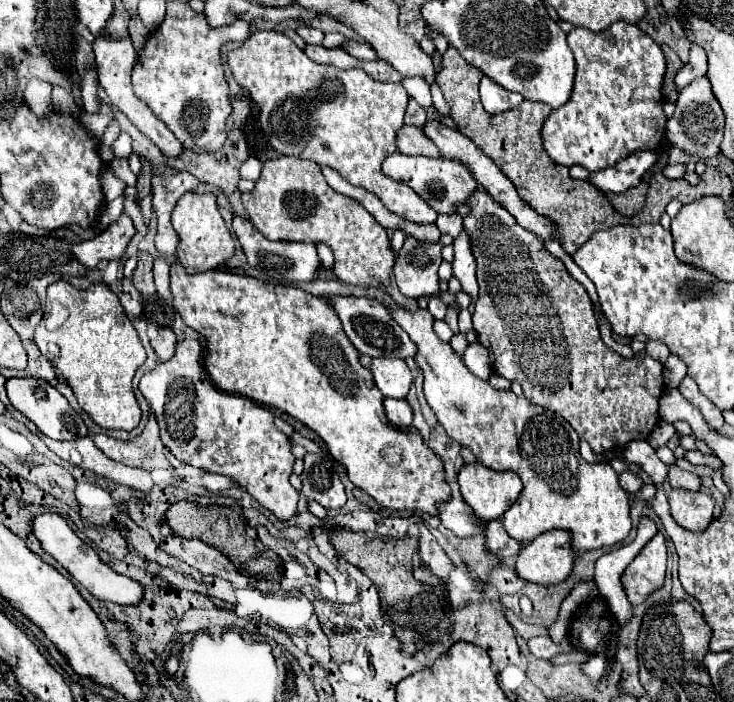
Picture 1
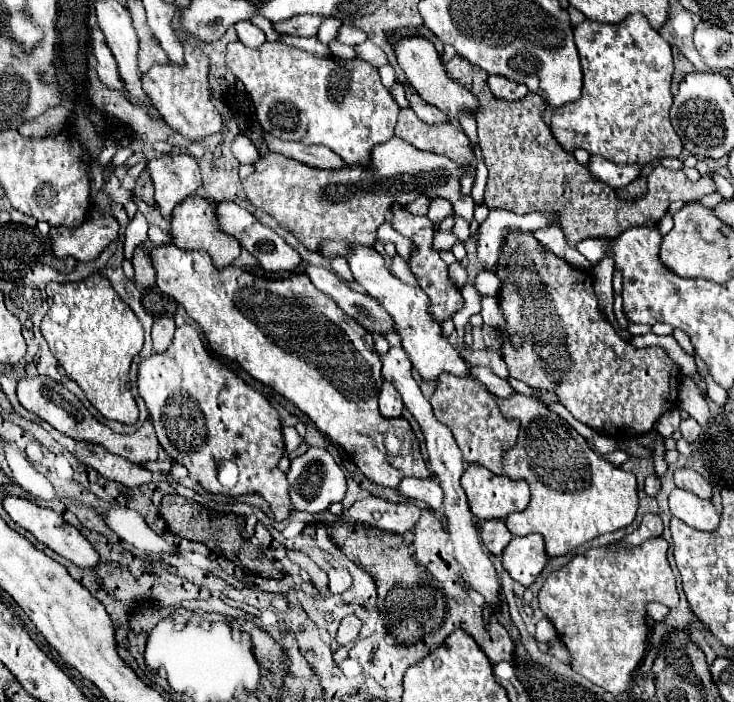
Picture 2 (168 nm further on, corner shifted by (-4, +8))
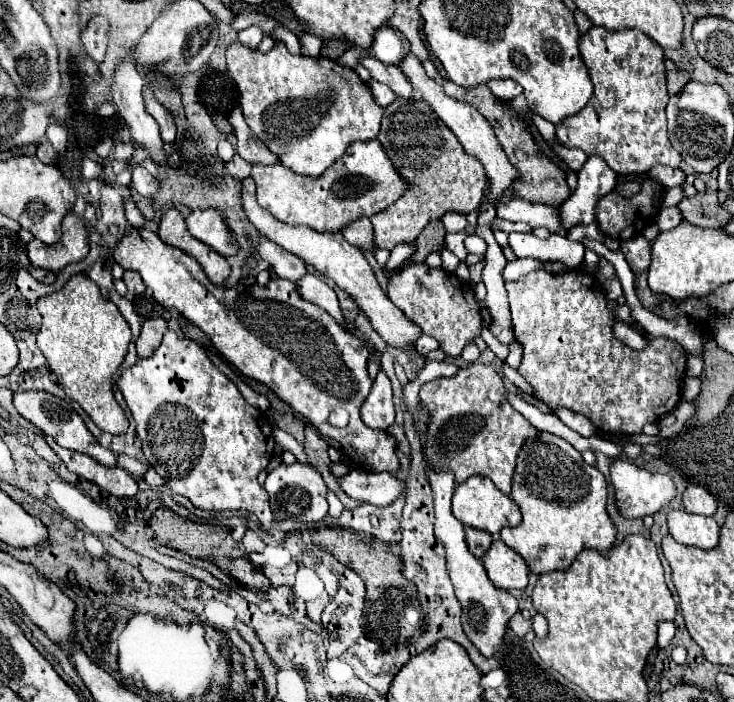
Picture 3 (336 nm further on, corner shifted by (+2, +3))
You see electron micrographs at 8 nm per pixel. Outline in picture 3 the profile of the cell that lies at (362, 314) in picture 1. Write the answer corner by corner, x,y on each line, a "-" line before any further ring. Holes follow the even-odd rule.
261,236
259,246
255,250
263,260
267,260
273,266
273,270
277,272
279,278
287,278
291,282
297,282
297,280
303,278
305,262
301,258
297,258
295,254
287,252
285,248
277,246
275,242

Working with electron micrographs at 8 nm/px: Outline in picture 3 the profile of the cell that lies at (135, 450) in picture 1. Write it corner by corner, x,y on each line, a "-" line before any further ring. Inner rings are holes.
19,392
13,396
13,404
17,408
17,412
27,418
29,422
33,422
39,430
43,430
47,436
51,436
59,446
73,450
73,452
81,452
91,456
93,460
97,460
103,466
115,466
115,454
109,448
103,448
95,436
87,430
85,422
81,420
81,416
71,408
71,404
67,400
61,400
49,392

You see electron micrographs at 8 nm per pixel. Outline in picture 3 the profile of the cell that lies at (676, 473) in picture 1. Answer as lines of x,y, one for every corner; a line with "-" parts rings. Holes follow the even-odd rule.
689,486
683,494
683,504
691,514
713,516
717,510
717,500
703,486

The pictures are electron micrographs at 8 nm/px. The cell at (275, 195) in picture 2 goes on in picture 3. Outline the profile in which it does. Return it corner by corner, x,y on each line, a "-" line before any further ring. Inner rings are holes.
379,140
353,142
347,154
343,154
319,178
299,176
289,172
283,164
255,164
251,176
257,184
259,206
263,206
277,220
287,224
305,224
319,232
341,232
341,226
357,218
371,218
373,214
391,206
407,190
407,184
393,168

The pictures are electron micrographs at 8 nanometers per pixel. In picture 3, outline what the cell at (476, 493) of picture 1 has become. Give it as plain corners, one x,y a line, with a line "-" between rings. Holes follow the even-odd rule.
473,476
465,480
461,486
457,486
453,494
453,514
457,520
463,522
463,526
475,528
475,530
485,530
491,534
499,534
501,528
505,526
517,526
521,522
521,512
517,510
517,504
511,502
509,496
501,494
489,478
483,476

